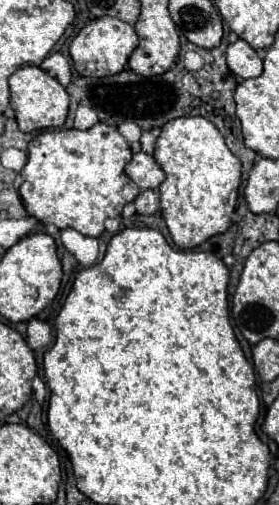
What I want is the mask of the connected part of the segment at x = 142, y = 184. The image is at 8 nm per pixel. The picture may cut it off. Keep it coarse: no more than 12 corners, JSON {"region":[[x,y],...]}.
{"region":[[133,154],[125,172],[141,190],[157,190],[165,172],[153,156]]}

